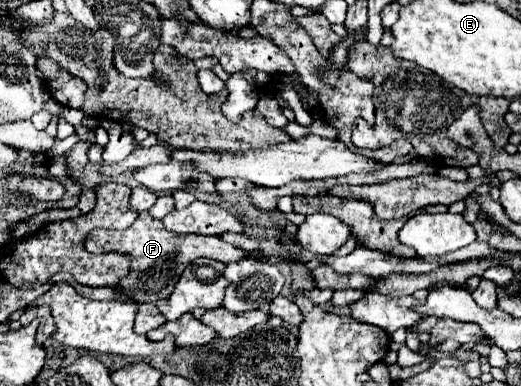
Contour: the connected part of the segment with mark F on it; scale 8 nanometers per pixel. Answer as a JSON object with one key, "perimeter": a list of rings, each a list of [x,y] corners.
{"perimeter":[[[142,212],[136,222],[118,232],[118,230],[92,230],[86,238],[86,250],[88,252],[122,252],[122,254],[130,254],[132,256],[132,270],[128,276],[122,278],[122,282],[116,286],[124,292],[128,292],[130,296],[134,296],[134,300],[138,304],[142,302],[154,302],[154,300],[166,300],[172,294],[174,284],[178,282],[180,274],[184,272],[184,268],[194,260],[194,258],[212,258],[212,260],[220,260],[224,264],[234,262],[234,260],[242,260],[246,258],[246,252],[242,252],[240,248],[220,240],[218,236],[198,236],[198,234],[170,234],[164,224],[156,218],[152,218],[148,212]]]}

